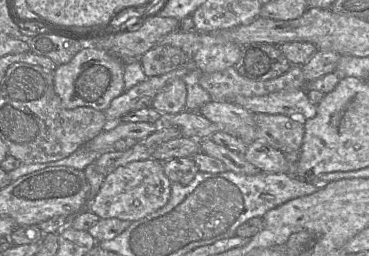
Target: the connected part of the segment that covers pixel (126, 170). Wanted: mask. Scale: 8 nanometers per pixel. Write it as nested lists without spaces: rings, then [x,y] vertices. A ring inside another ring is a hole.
[[[153,158],[133,161],[105,176],[90,210],[103,219],[118,218],[133,222],[162,208],[170,194],[171,181],[165,175],[161,162]]]

